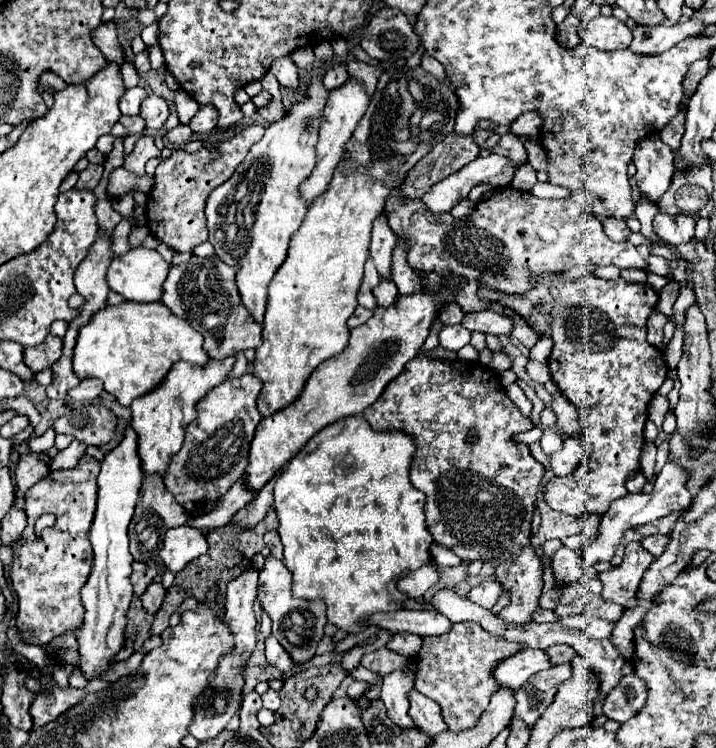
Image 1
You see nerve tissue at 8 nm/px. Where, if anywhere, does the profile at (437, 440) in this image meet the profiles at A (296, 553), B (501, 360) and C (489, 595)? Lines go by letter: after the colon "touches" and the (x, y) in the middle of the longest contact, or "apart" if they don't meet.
A: touches (409, 469)
B: touches (492, 369)
C: touches (497, 582)

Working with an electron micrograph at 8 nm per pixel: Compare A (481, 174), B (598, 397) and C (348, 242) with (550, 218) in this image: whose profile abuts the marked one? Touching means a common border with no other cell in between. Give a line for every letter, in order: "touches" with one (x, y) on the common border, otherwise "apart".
A: touches (430, 210)
B: touches (507, 291)
C: touches (388, 196)

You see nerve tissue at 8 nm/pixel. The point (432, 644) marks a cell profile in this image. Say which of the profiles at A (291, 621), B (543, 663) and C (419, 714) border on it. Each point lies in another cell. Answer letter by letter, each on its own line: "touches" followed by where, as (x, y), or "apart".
A: apart
B: touches (503, 659)
C: touches (436, 703)

